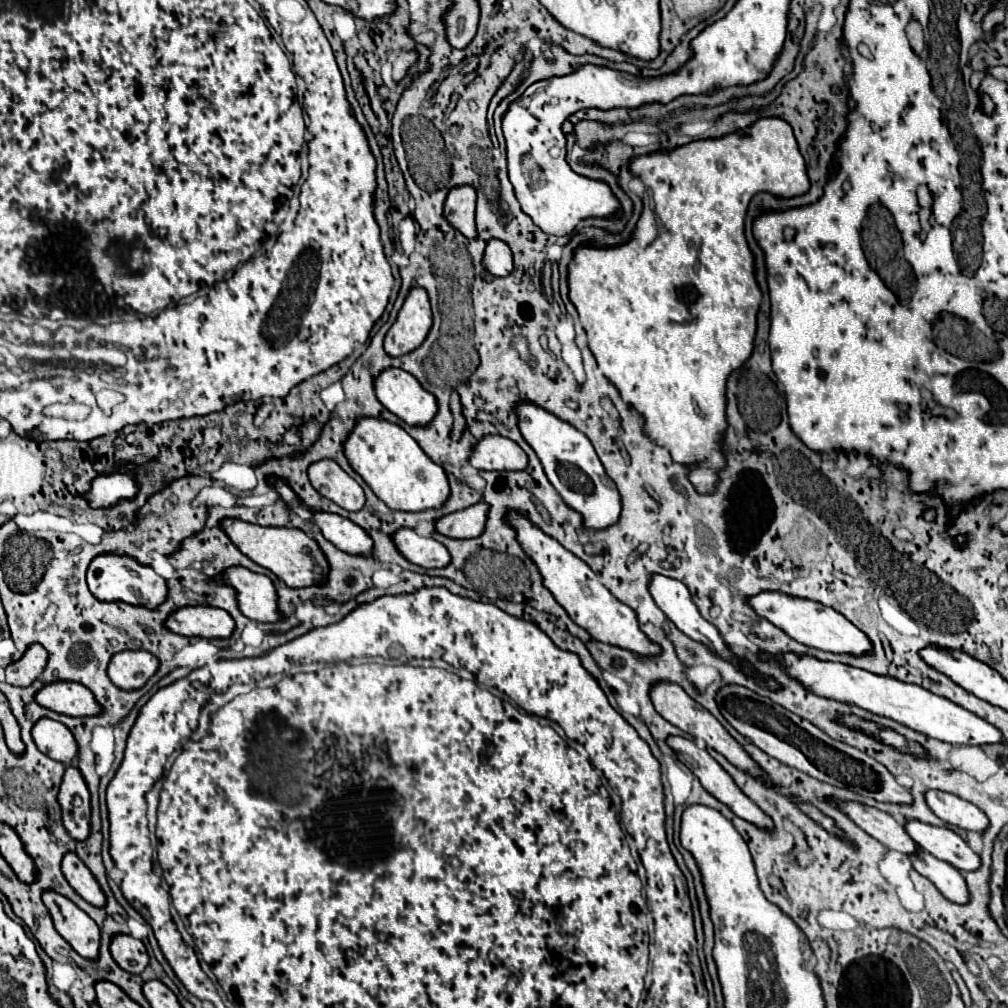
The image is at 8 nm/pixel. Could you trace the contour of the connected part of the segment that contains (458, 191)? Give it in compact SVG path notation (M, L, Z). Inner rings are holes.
M474 186L452 188L452 192L448 194L448 200L444 204L444 216L466 238L478 236L474 214L476 214L476 190L474 190Z

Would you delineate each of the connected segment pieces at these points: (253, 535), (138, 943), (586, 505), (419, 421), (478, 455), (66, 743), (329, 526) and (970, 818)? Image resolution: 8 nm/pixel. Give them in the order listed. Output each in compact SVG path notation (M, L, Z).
M224 520L222 528L228 532L230 540L256 564L272 570L280 580L286 582L290 588L306 588L306 586L320 586L326 582L328 576L328 560L316 540L308 538L298 528L264 528L256 524L248 524L242 520Z
M118 934L112 938L110 952L112 952L112 958L120 964L120 968L132 974L142 974L144 968L150 964L150 958L146 954L146 946L142 944L142 940L136 940L126 934Z
M520 404L520 430L526 442L536 450L544 464L544 472L552 486L560 492L562 500L582 516L582 524L588 530L604 530L620 520L620 492L614 480L606 474L592 442L568 422L552 416L550 412L536 408L534 404Z
M390 368L376 376L378 400L410 426L428 426L438 414L438 400L408 372Z
M486 436L476 444L470 464L478 470L520 472L528 468L528 456L516 442L504 436Z
M38 720L34 730L32 730L34 742L40 748L40 752L44 752L46 756L50 756L56 762L62 762L66 766L74 764L74 760L78 760L78 744L72 736L72 732L54 720Z
M314 512L314 522L320 526L326 540L330 540L336 548L354 556L372 556L374 540L368 536L364 528L354 524L348 518L328 512Z
M932 790L932 792L928 792L928 806L944 822L958 826L966 832L982 834L990 826L988 816L980 808L976 808L974 804L970 804L954 794Z

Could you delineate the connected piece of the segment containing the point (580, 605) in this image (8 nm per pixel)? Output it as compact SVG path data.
M510 512L508 520L516 528L518 540L522 544L522 548L528 552L528 556L540 568L540 574L544 576L544 586L552 592L552 596L568 612L568 616L578 626L582 626L594 640L600 640L604 644L630 650L630 652L634 652L640 658L652 658L652 656L658 656L662 652L662 646L656 644L656 642L652 642L640 630L636 612L630 606L626 606L620 600L616 600L600 584L598 576L590 570L590 566L586 562L582 562L578 556L574 556L572 552L568 552L558 540L554 540L548 534L540 532L540 528L536 528L526 516Z

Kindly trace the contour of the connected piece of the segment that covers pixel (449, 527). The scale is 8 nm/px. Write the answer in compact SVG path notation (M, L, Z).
M478 502L466 510L442 516L436 522L436 532L450 538L460 538L460 540L478 538L484 534L488 512L490 512L490 504Z

